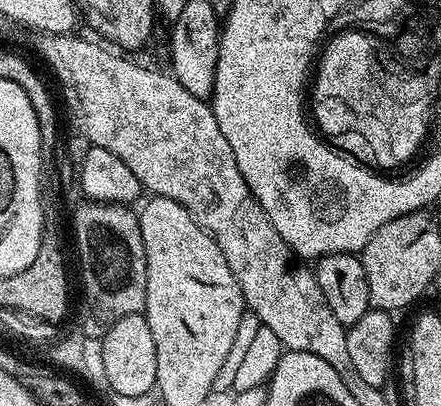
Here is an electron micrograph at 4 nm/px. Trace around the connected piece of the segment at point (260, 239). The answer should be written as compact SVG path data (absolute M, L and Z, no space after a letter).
M68 33L40 34L38 39L39 55L51 66L76 125L88 139L86 142L92 147L117 153L117 157L133 169L133 177L137 177L140 188L147 190L148 187L152 196L160 195L177 201L177 205L185 208L211 234L221 253L225 253L225 261L229 261L233 277L237 277L246 310L259 318L260 324L266 330L268 327L284 343L282 346L286 350L313 353L329 361L333 369L341 373L350 372L347 327L333 317L333 309L329 309L329 301L325 301L317 285L314 270L297 258L281 233L273 229L273 221L269 221L265 209L249 197L245 177L241 177L241 169L237 169L237 157L233 157L229 141L225 141L221 134L210 102L193 97L193 93L189 93L189 89L185 89L185 85L181 85L166 70L154 71L151 67L142 67L131 60L134 58L124 57L94 38L82 39L79 33Z

